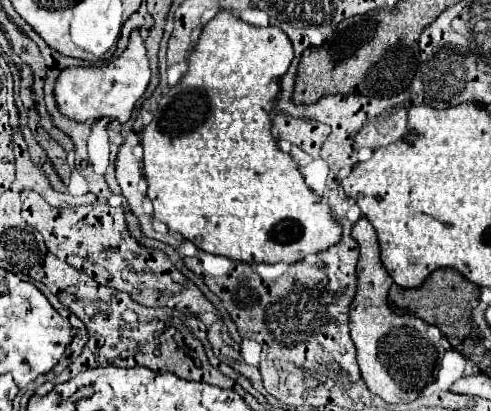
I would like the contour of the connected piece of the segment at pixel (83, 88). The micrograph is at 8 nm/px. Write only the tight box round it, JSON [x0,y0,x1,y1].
[54,30,150,122]

